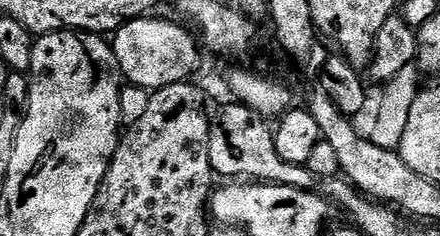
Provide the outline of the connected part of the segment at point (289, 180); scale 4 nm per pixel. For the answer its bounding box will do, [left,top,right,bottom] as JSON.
[210,104,316,190]

